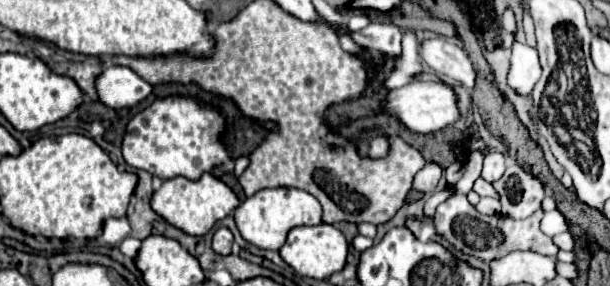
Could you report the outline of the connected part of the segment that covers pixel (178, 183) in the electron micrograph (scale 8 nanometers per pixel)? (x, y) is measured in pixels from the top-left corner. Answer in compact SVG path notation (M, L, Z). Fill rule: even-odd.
M203 173L197 181L183 179L183 177L167 179L153 193L153 199L151 199L151 207L157 215L161 215L167 223L179 227L189 235L205 235L219 219L227 217L237 205L239 205L239 199L233 193L233 189L211 173Z

